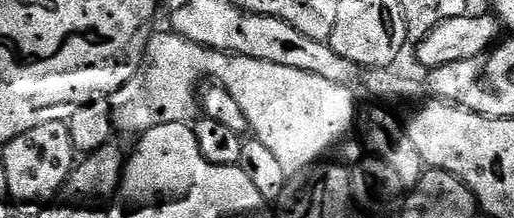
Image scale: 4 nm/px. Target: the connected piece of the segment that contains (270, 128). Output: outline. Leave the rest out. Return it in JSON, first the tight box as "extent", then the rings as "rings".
{"extent":[108,31,359,175],"rings":[[[157,31],[150,36],[149,45],[145,48],[145,58],[137,68],[137,73],[108,98],[116,132],[140,135],[151,127],[159,127],[163,123],[196,122],[199,117],[199,86],[210,79],[231,93],[246,116],[249,133],[259,143],[263,143],[263,147],[269,148],[275,154],[275,159],[279,159],[287,175],[304,174],[310,167],[324,162],[328,158],[325,156],[340,141],[347,140],[352,133],[355,133],[359,109],[357,113],[357,101],[353,98],[352,88],[330,83],[327,79],[319,79],[319,75],[307,75],[305,71],[279,67],[279,63],[263,63],[263,59],[237,57],[233,53],[220,53],[214,49],[207,49],[197,43],[191,43],[186,37],[180,37],[172,31],[166,33]]]}

